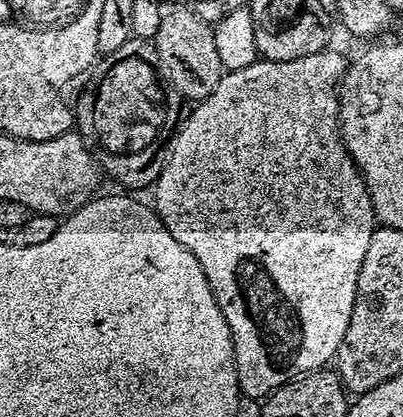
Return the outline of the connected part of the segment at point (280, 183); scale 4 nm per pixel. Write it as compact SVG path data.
M326 47L315 55L307 55L299 59L287 59L286 61L266 61L259 59L255 63L251 63L251 67L228 70L228 72L219 79L215 91L211 91L211 95L207 95L202 101L196 102L196 104L192 106L193 110L191 110L190 113L188 110L187 116L180 122L179 128L171 142L169 157L164 161L165 166L163 167L163 171L156 174L155 177L155 188L152 190L152 193L154 192L153 197L157 200L157 205L155 204L157 216L161 218L162 223L167 227L167 231L171 231L171 235L175 235L175 239L179 239L179 243L183 247L187 247L187 251L191 251L191 255L195 255L195 259L199 259L199 267L203 267L203 275L207 275L207 283L215 295L215 303L219 303L219 311L223 311L223 319L227 319L227 327L231 331L231 339L233 340L233 363L237 366L237 388L244 396L246 393L249 397L264 399L279 387L286 385L289 381L296 381L297 378L303 377L307 373L314 373L316 369L326 368L326 366L336 358L339 343L343 343L343 335L347 335L347 323L351 323L351 311L355 303L359 267L363 263L363 255L367 255L367 243L371 243L371 235L375 228L375 218L373 215L373 204L369 198L365 181L361 177L361 172L357 170L357 166L353 164L351 155L346 151L345 144L341 138L339 86L342 77L345 76L346 68L347 57L344 57L341 53L336 53L333 47Z

